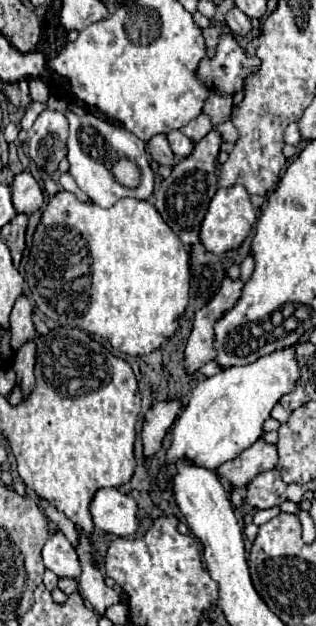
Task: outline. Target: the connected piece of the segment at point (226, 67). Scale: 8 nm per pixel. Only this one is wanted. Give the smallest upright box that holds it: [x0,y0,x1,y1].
[197,33,261,95]

